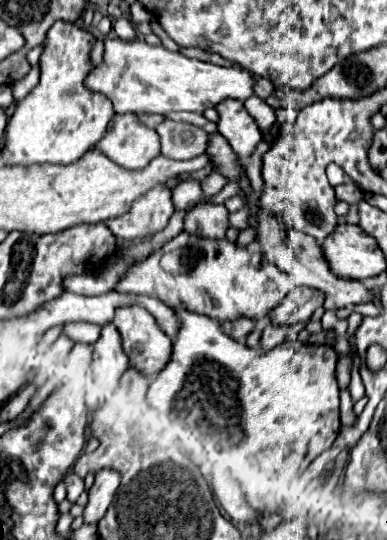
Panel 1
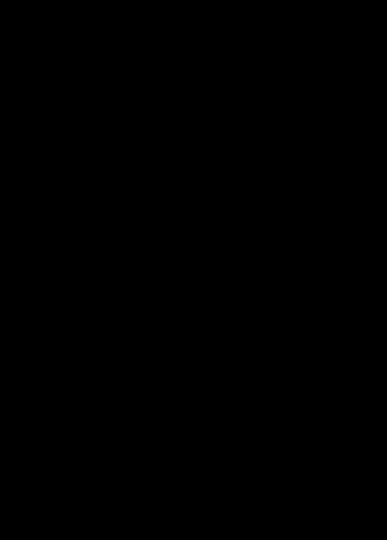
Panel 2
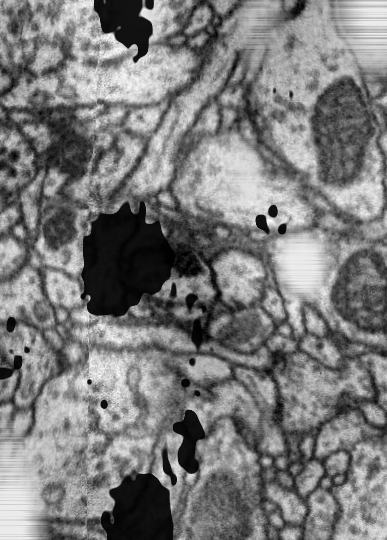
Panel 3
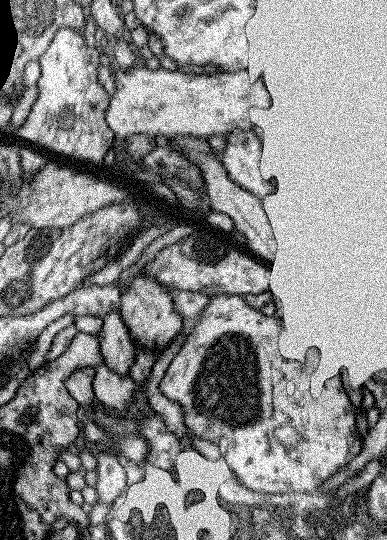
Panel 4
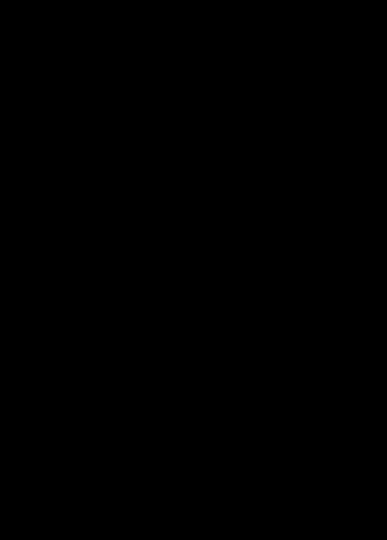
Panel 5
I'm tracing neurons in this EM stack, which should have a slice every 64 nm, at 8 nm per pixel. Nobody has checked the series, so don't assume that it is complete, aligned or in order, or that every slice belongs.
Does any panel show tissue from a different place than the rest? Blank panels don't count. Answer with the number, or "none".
none

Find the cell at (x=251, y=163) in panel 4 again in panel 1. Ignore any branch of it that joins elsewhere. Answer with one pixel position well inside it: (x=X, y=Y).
(x=237, y=126)

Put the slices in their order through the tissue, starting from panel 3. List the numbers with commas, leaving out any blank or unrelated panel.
3, 4, 1

